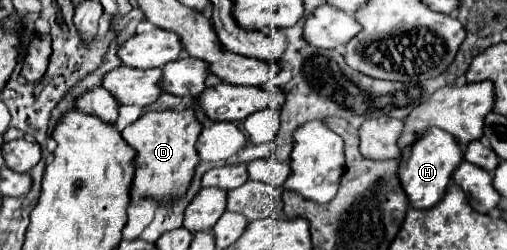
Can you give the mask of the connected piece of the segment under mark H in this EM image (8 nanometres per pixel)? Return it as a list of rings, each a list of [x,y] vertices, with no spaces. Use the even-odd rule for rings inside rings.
[[[439,128],[427,130],[427,134],[423,134],[419,138],[419,142],[413,142],[411,146],[407,146],[403,150],[401,164],[399,164],[399,178],[401,178],[403,190],[409,196],[411,206],[413,208],[435,206],[443,198],[447,184],[451,180],[451,174],[457,170],[461,160],[463,160],[461,144],[455,142],[455,138],[451,134],[447,134],[445,130],[439,130]]]

